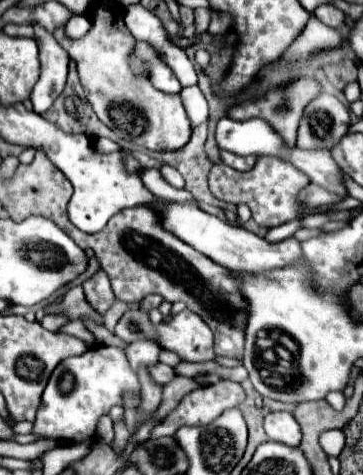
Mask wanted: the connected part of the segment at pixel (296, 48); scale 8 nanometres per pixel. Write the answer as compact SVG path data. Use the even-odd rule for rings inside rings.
M310 19L304 33L290 45L290 51L286 57L300 59L300 57L310 57L318 49L328 49L328 47L338 47L342 43L342 35L334 31L332 27L326 27L318 19Z

